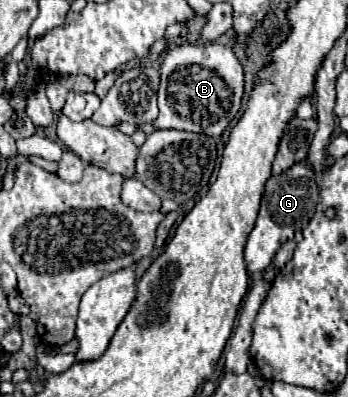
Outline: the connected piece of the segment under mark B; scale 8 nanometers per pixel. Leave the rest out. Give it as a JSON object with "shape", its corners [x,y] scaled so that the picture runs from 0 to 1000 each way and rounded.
{"shape":[[[615,103],[586,108],[586,113],[575,108],[489,113],[477,139],[466,144],[460,184],[466,184],[460,224],[454,224],[460,290],[443,305],[443,325],[523,325],[523,330],[552,330],[552,335],[586,335],[603,345],[632,345],[644,325],[661,315],[661,305],[678,295],[690,275],[695,229],[701,229],[701,184],[667,123]]]}

